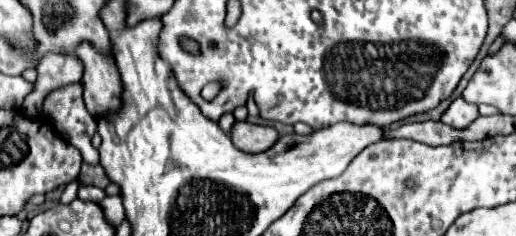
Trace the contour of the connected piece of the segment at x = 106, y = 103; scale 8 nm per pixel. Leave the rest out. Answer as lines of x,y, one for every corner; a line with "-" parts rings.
82,41
76,47
74,55
84,65
82,87
84,87
86,109
94,117
118,109
122,83
114,59
104,55
102,51
96,51
96,47
88,41

